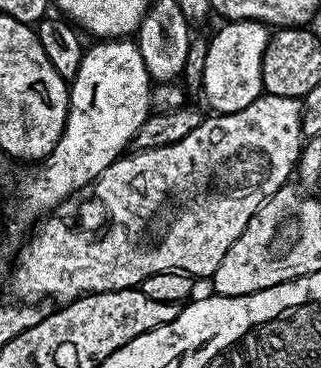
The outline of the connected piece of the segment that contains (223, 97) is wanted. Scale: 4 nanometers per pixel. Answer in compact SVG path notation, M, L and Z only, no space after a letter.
M231 20L222 26L209 38L201 92L215 114L227 115L246 109L263 94L263 51L269 43L270 31L258 20Z

